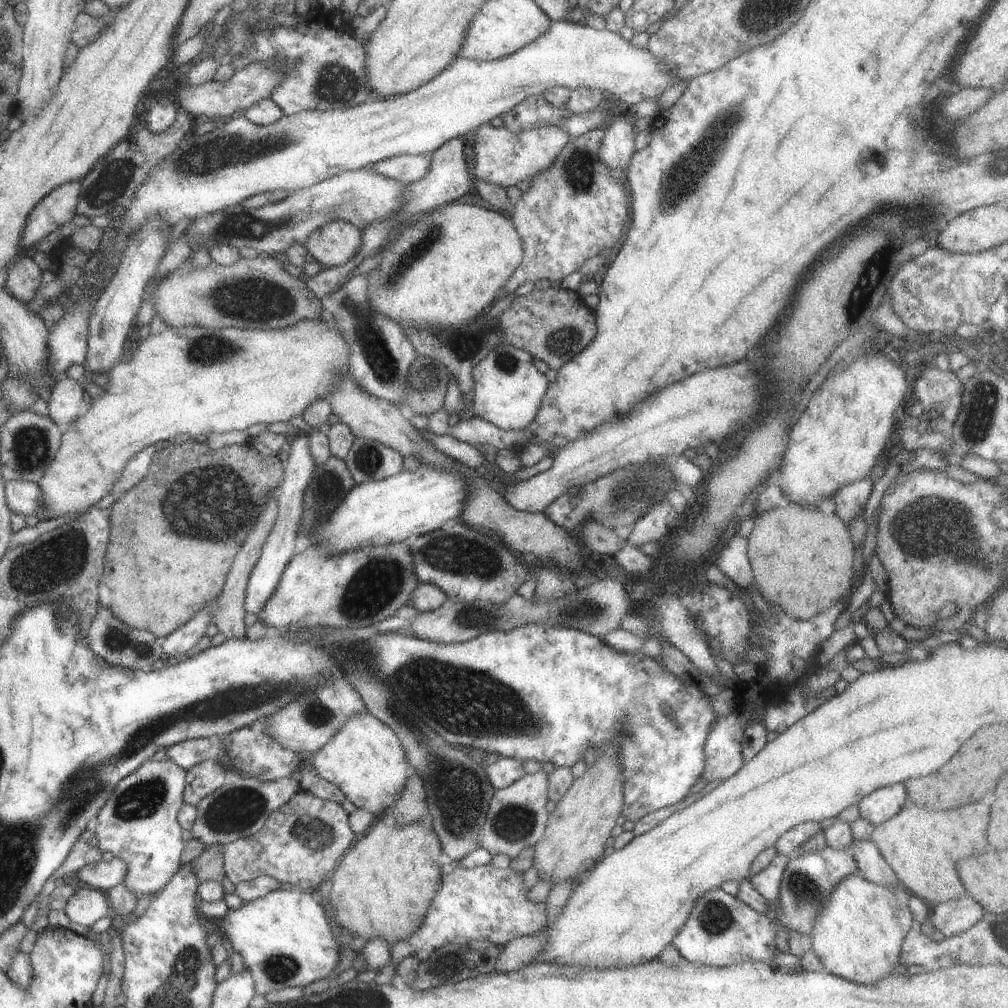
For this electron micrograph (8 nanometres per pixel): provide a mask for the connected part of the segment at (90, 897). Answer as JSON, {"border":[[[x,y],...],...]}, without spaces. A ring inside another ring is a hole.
{"border":[[[81,886],[67,900],[64,913],[68,920],[89,928],[96,920],[109,915],[102,890]]]}

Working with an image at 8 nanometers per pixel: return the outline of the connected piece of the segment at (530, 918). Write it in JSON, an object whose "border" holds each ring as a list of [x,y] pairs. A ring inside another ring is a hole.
{"border":[[[487,863],[465,868],[452,864],[451,872],[440,878],[437,894],[431,898],[419,928],[407,940],[390,944],[393,968],[396,969],[399,960],[407,956],[413,956],[418,963],[423,962],[436,948],[447,943],[485,941],[502,948],[513,938],[535,934],[545,924],[547,914],[545,903],[529,900],[527,890],[523,886],[523,873],[509,865],[495,868]]]}

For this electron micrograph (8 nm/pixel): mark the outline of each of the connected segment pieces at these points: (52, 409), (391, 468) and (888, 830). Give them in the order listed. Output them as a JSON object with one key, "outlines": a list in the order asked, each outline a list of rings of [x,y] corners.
{"outlines":[[[[62,376],[44,398],[49,418],[64,428],[81,416],[86,409],[83,403],[83,388],[79,381]]],[[[354,437],[344,460],[353,482],[381,480],[402,469],[403,457],[393,448],[365,437]]],[[[905,802],[891,820],[873,825],[869,839],[907,892],[923,900],[928,906],[937,905],[948,900],[959,900],[966,895],[955,876],[953,866],[955,860],[985,848],[983,830],[987,816],[989,808],[981,802],[973,802],[963,808],[949,808],[943,812]]]]}

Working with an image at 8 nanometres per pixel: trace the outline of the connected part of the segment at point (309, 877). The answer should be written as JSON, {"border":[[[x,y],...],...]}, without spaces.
{"border":[[[300,790],[267,816],[265,824],[245,838],[213,843],[223,858],[224,877],[236,885],[269,876],[304,891],[316,891],[343,852],[357,839],[347,824],[348,814],[336,801],[321,799]]]}

